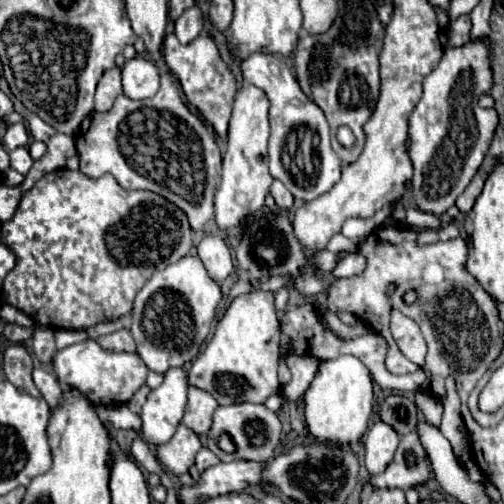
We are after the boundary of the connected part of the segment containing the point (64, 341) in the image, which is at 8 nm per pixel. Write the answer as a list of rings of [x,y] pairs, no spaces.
[[[56,330],[56,346],[66,348],[80,340],[90,340],[86,330]]]

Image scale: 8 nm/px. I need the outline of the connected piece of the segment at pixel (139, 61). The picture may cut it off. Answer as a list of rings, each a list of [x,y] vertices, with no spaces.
[[[136,56],[122,66],[122,90],[132,100],[146,100],[158,92],[160,76],[152,60]]]

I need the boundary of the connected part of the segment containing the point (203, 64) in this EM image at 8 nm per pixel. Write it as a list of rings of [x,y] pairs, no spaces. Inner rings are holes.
[[[170,32],[164,40],[164,60],[170,68],[170,72],[178,78],[178,82],[186,94],[186,100],[206,118],[206,122],[216,130],[216,134],[226,140],[228,120],[230,120],[230,112],[232,112],[232,104],[234,104],[238,86],[236,86],[236,78],[230,72],[228,64],[220,58],[220,52],[218,52],[216,44],[212,42],[212,38],[198,36],[196,40],[192,40],[190,44],[184,46]]]

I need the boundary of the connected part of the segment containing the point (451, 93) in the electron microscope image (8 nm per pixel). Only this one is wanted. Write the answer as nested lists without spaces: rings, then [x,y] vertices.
[[[490,40],[480,42],[466,42],[460,48],[446,48],[440,64],[426,76],[424,80],[424,94],[420,102],[416,104],[412,116],[410,116],[410,160],[414,166],[412,186],[414,186],[414,198],[420,210],[442,216],[450,206],[454,206],[456,198],[466,190],[472,176],[476,174],[478,166],[482,164],[492,136],[498,126],[498,114],[494,108],[480,108],[478,98],[492,88],[492,70],[488,64],[488,52],[490,52]]]

